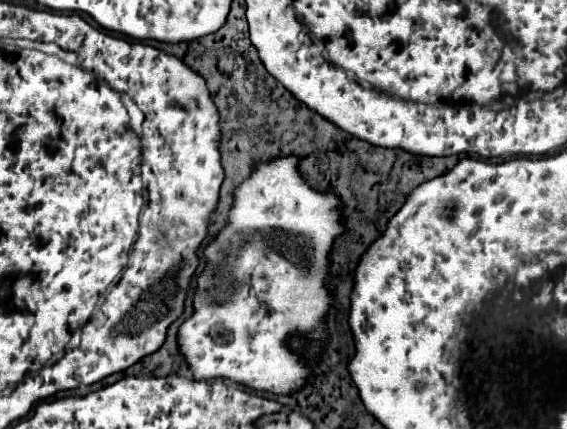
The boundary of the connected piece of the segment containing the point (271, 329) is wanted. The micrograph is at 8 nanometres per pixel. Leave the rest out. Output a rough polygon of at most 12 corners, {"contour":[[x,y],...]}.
{"contour":[[258,164],[178,332],[196,378],[290,394],[324,342],[338,198]]}

